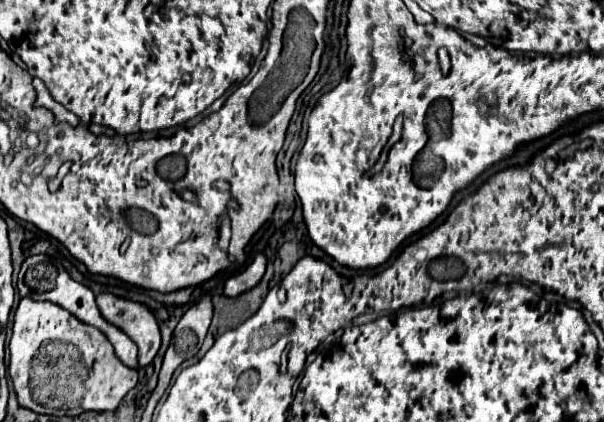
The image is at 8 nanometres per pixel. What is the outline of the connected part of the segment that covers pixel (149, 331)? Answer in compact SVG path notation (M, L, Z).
M113 293L97 295L97 307L109 323L123 329L137 343L139 367L149 365L161 345L159 325L149 307L131 299L117 297Z

